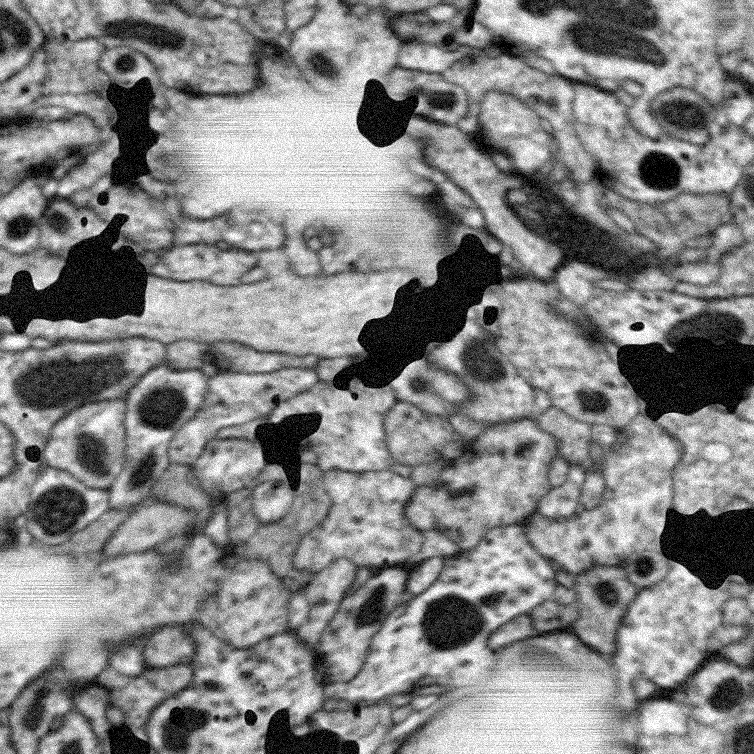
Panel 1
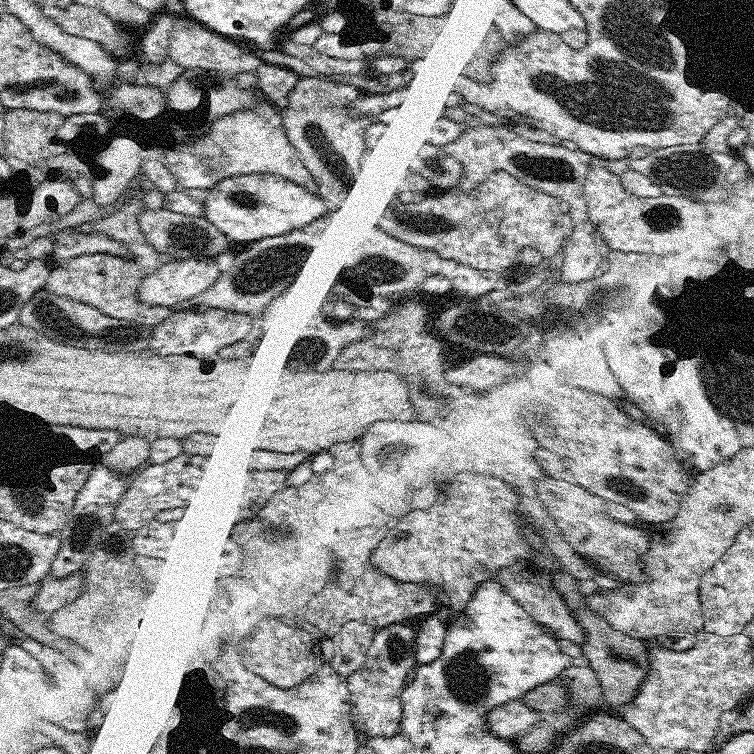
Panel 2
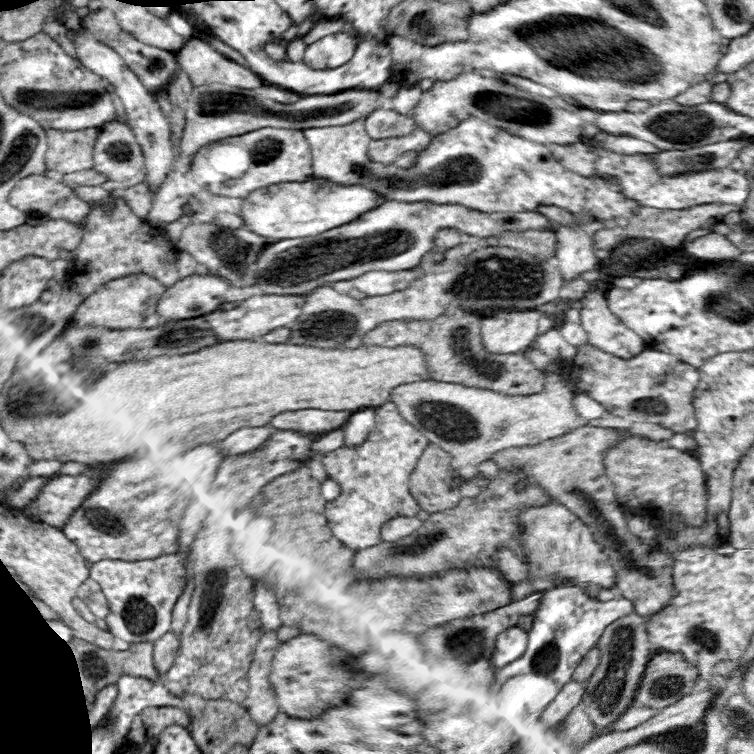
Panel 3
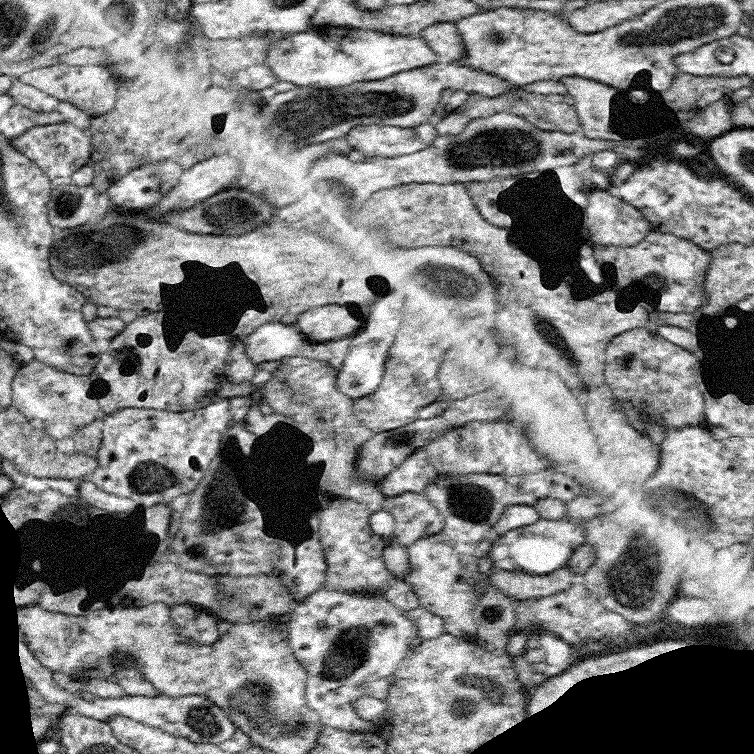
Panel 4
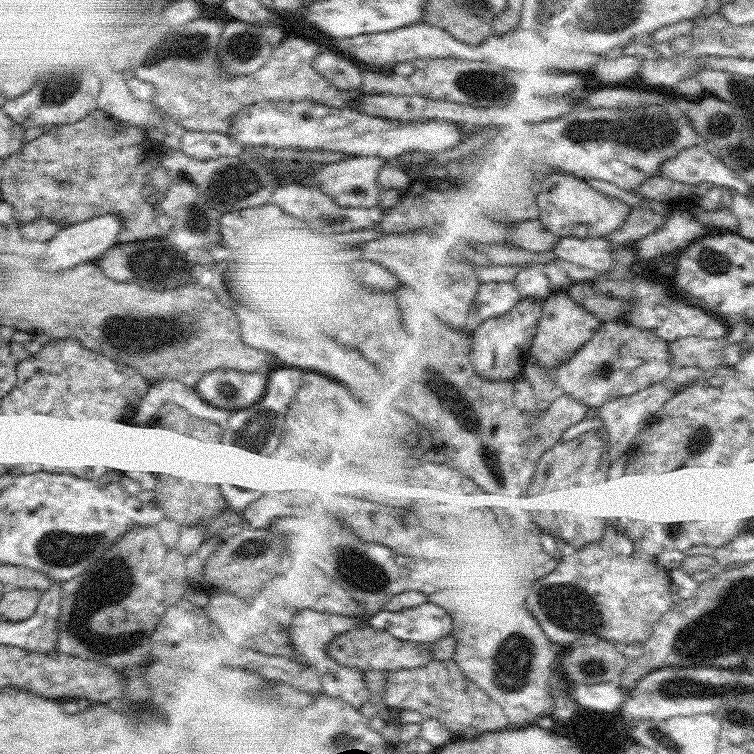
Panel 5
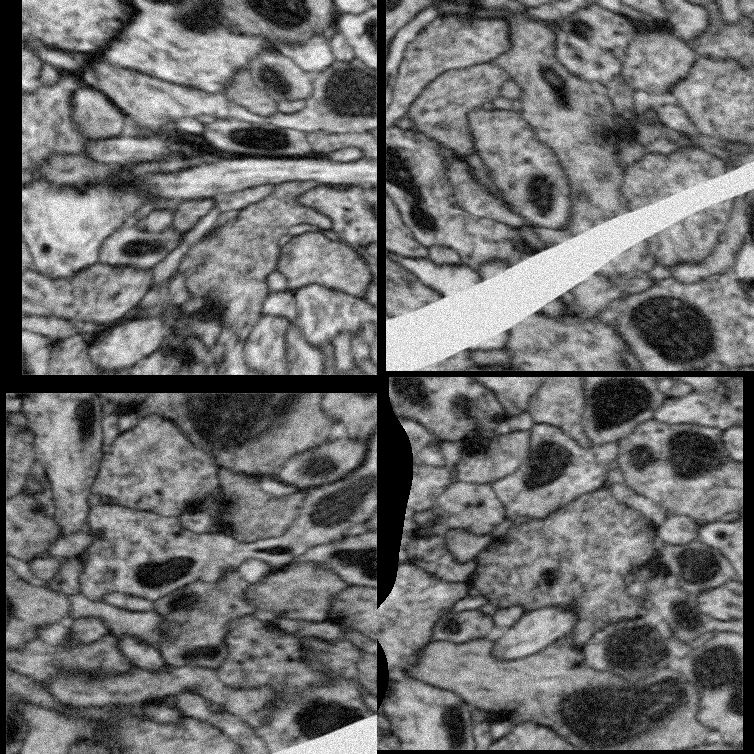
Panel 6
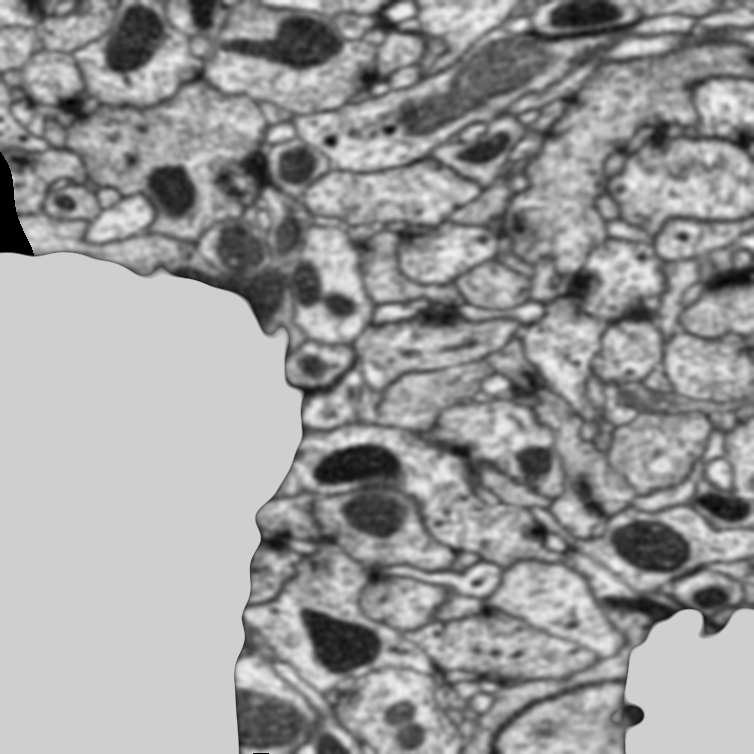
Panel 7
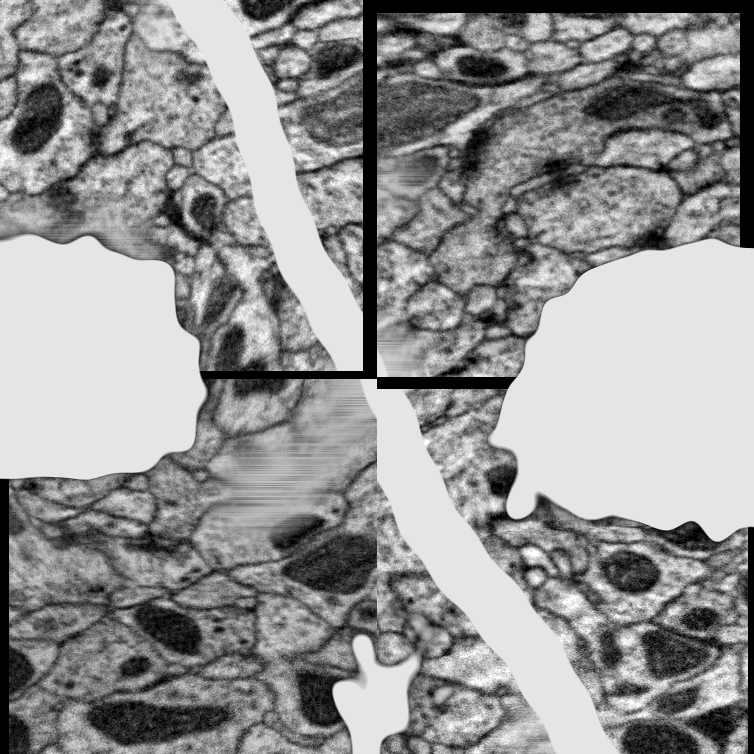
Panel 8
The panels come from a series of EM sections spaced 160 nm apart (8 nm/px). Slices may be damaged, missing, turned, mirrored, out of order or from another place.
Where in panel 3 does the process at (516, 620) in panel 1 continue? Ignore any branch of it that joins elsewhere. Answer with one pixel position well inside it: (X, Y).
(572, 695)

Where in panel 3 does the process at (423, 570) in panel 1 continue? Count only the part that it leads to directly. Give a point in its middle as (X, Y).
(510, 645)

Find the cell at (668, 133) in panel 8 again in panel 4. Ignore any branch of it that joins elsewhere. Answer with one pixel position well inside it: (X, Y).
(523, 47)

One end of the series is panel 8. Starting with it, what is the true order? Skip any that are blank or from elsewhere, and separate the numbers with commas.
8, 7, 6, 5, 4, 3, 2, 1

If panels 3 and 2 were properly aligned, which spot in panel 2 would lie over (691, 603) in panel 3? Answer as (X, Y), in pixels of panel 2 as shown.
(655, 677)

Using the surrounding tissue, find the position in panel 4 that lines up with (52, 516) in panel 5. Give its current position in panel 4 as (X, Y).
(156, 448)

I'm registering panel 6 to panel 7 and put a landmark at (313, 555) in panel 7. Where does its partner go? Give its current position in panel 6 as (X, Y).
(303, 632)

